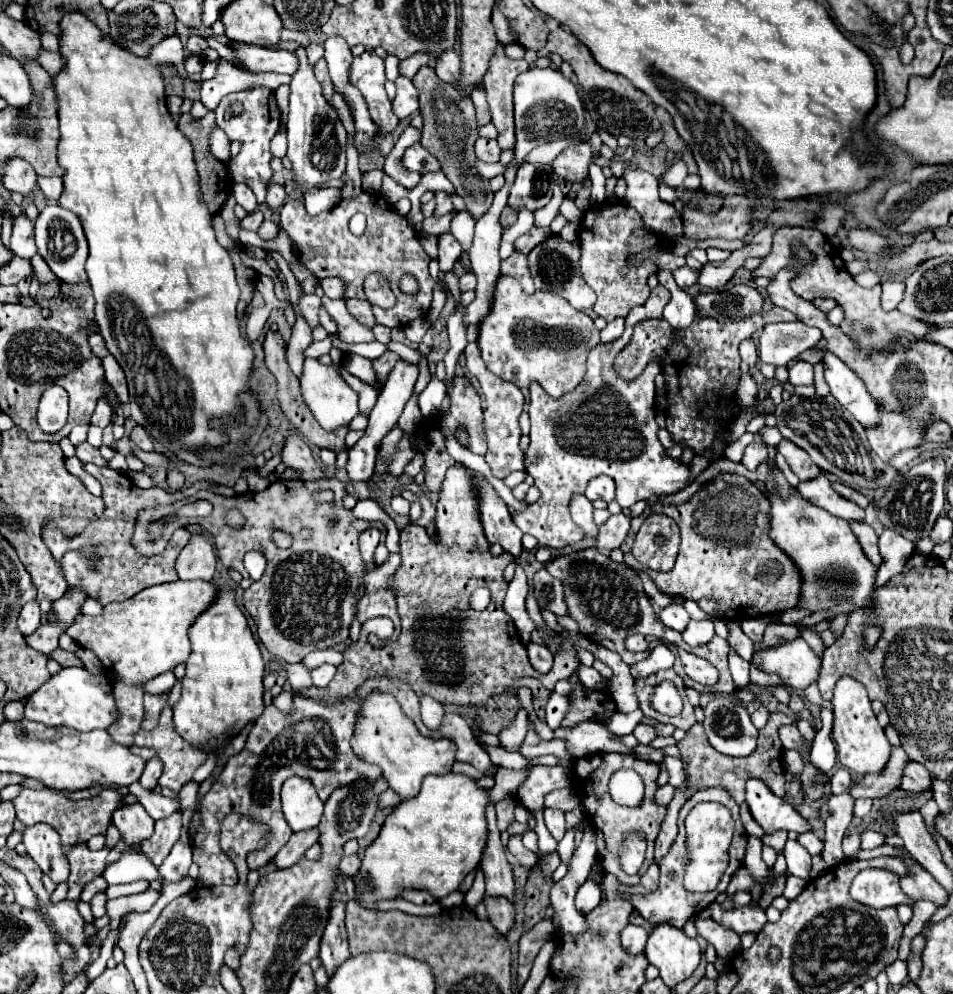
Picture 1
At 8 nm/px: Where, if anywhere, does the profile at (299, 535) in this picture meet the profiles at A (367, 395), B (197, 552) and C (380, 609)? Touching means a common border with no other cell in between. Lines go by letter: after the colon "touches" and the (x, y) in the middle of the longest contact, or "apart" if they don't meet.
A: apart
B: touches (211, 541)
C: touches (362, 587)

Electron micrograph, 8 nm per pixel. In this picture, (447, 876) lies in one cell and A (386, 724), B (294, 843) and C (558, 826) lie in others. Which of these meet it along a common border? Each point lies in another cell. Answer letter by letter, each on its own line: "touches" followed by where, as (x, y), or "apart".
A: touches (422, 781)
B: apart
C: apart

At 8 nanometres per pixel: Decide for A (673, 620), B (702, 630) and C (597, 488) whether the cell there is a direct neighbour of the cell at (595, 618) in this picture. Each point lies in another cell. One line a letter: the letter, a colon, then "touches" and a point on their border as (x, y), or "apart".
A: touches (667, 625)
B: touches (694, 646)
C: apart

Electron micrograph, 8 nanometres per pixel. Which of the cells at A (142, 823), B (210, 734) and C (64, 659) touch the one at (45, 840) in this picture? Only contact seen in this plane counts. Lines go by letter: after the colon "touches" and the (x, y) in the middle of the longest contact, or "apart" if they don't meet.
A: apart
B: apart
C: apart

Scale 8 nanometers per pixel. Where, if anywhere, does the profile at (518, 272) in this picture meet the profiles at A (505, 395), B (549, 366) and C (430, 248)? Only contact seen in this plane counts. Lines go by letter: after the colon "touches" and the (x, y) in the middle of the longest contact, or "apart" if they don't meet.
A: apart
B: touches (519, 283)
C: apart

